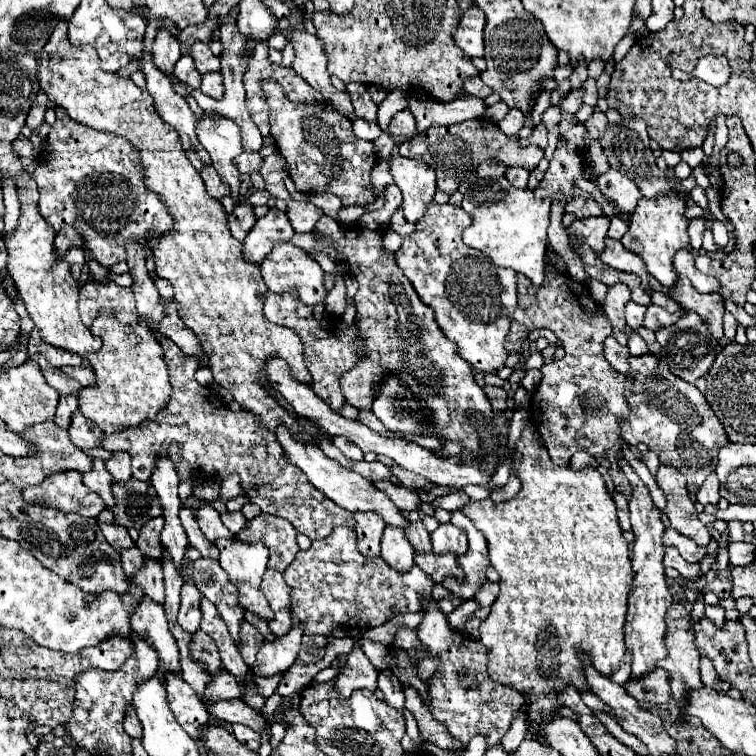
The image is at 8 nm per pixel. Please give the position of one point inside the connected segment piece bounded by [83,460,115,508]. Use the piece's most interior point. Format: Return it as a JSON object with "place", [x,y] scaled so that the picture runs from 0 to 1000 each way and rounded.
{"place":[130,635]}

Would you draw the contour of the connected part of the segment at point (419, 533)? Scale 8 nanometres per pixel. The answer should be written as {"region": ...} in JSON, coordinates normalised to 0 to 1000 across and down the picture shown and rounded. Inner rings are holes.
{"region":[[[546,690],[536,701],[536,706],[538,706],[538,714],[544,717],[544,722],[546,722],[549,730],[573,730],[570,714],[567,714],[567,704],[562,704],[560,690]]]}

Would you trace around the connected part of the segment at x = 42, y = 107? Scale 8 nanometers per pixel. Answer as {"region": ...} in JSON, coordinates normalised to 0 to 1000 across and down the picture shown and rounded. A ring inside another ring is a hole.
{"region":[[[52,122],[52,130],[44,135],[41,146],[38,146],[38,153],[36,153],[36,167],[44,172],[49,167],[57,164],[57,153],[60,153],[60,146],[62,146],[62,127],[60,122]]]}

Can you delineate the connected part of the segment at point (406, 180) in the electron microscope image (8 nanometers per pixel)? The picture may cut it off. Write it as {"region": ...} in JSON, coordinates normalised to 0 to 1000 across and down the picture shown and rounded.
{"region":[[[522,206],[517,209],[517,230],[522,235],[522,243],[533,254],[530,278],[536,280],[536,288],[552,296],[552,291],[557,291],[557,286],[565,280],[565,272],[573,267],[573,259],[578,254],[573,222],[557,212]]]}

